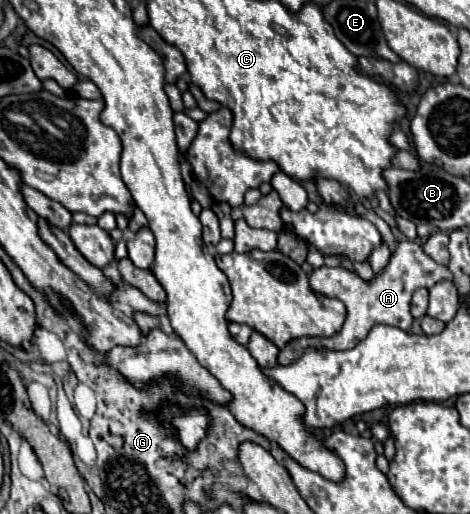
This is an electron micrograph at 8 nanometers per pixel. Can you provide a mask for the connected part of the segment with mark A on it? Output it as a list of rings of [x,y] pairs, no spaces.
[[[402,238],[400,242],[396,242],[396,250],[390,256],[390,262],[386,264],[386,268],[378,274],[374,274],[374,278],[370,282],[362,280],[358,276],[358,272],[336,266],[336,268],[316,268],[310,274],[310,286],[316,292],[322,292],[326,296],[334,296],[338,300],[342,300],[346,304],[348,316],[346,322],[342,326],[342,330],[338,334],[334,334],[332,338],[298,338],[294,342],[290,342],[284,350],[280,350],[278,356],[278,364],[286,366],[286,364],[294,364],[296,360],[302,358],[302,354],[312,348],[318,352],[342,352],[342,350],[350,350],[354,348],[358,342],[362,342],[370,328],[374,328],[376,324],[386,324],[386,326],[396,326],[402,330],[410,330],[414,318],[410,314],[410,298],[412,292],[416,288],[428,288],[434,286],[442,280],[454,280],[452,272],[448,266],[436,264],[434,260],[430,260],[430,256],[426,256],[426,252],[422,250],[422,244],[414,242],[414,240],[406,240]]]

